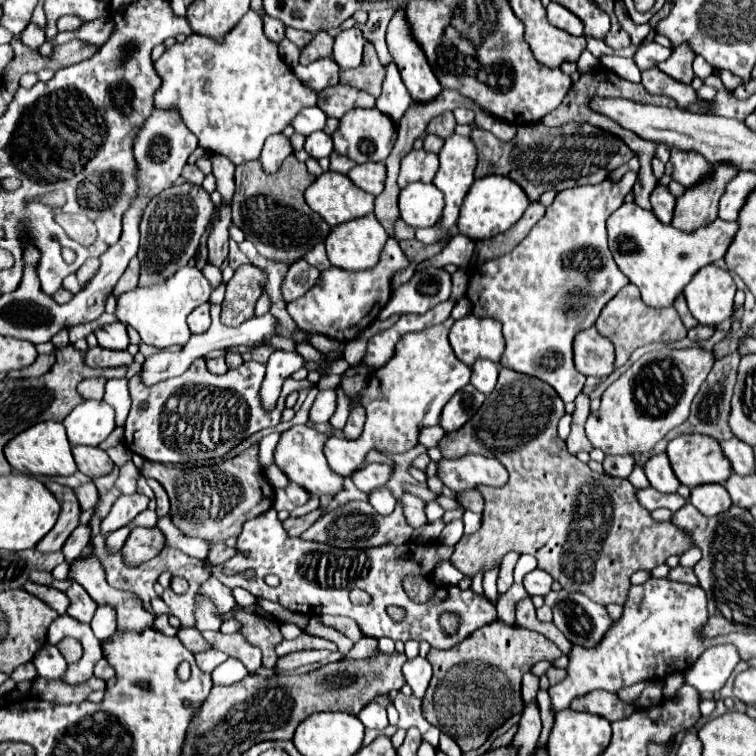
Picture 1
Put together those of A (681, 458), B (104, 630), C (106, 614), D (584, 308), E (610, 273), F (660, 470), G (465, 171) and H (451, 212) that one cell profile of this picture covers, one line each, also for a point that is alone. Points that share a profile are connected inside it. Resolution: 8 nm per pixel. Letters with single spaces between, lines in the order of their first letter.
A
B C
D E
F
G H

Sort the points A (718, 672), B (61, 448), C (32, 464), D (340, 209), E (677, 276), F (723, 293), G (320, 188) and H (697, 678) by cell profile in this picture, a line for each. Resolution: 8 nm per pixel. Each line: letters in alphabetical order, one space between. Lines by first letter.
A H
B C
D G
E
F

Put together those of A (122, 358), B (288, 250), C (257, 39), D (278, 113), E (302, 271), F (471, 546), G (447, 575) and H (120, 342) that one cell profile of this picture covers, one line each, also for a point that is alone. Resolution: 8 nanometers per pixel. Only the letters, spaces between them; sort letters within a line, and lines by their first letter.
A
B
C D
E
F
G
H

